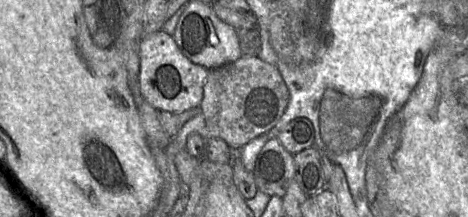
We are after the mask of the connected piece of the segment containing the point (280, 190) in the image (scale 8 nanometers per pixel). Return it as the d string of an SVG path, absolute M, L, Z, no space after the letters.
M271 138L259 152L253 174L259 190L284 197L295 177L294 155L277 138Z

